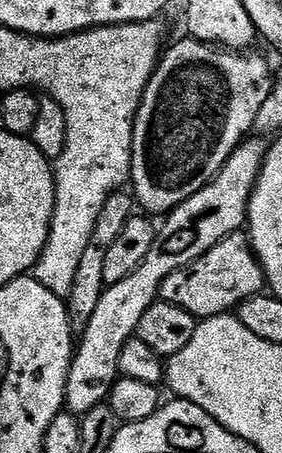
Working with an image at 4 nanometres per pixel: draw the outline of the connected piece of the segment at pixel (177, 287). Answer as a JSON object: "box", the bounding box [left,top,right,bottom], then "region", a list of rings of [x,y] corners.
{"box":[159,232,266,319],"region":[[[243,232],[232,233],[222,243],[210,247],[194,263],[174,271],[162,283],[159,300],[182,307],[190,316],[203,319],[219,313],[232,313],[243,301],[259,297],[265,292],[266,282],[260,262],[252,252],[251,244]]]}

